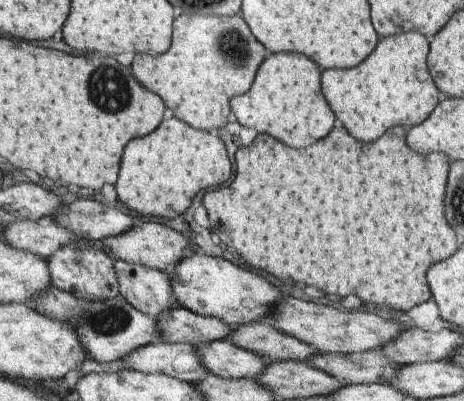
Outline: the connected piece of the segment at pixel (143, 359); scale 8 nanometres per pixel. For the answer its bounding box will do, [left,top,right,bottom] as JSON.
[121,340,208,382]

